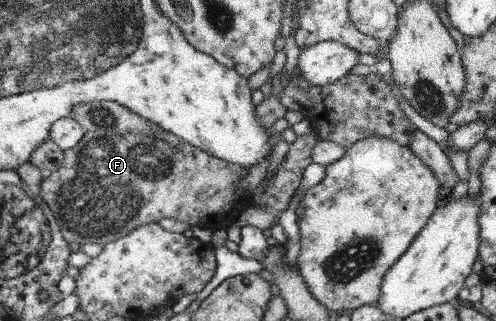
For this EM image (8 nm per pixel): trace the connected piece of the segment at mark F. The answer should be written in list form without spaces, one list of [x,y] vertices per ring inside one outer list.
[[[85,131],[73,148],[63,151],[61,166],[46,178],[42,178],[34,194],[46,212],[55,220],[63,240],[67,243],[105,245],[127,236],[137,226],[156,223],[162,218],[172,218],[185,222],[190,227],[199,226],[213,232],[234,224],[239,212],[252,204],[276,214],[285,210],[299,187],[303,170],[312,163],[310,151],[317,141],[313,133],[297,136],[271,176],[268,188],[263,187],[264,184],[261,182],[255,186],[253,192],[247,192],[247,190],[237,191],[237,184],[247,176],[248,170],[237,164],[214,158],[211,154],[187,144],[181,138],[175,148],[163,140],[156,140],[143,134],[133,134],[133,132],[125,132],[121,136],[101,137],[96,133]]]

